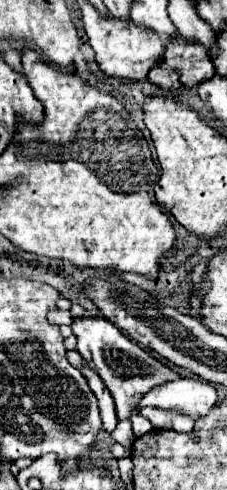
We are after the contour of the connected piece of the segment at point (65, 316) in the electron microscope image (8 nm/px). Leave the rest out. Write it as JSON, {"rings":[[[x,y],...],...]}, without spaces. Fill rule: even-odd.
{"rings":[[[60,309],[51,310],[47,315],[48,321],[56,325],[72,325],[72,316],[70,311],[62,311]]]}

